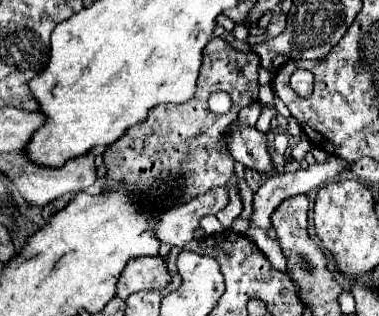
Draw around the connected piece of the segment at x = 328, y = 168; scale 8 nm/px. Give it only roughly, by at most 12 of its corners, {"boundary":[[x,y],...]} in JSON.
{"boundary":[[341,157],[269,177],[253,197],[245,237],[285,271],[269,239],[271,213],[293,195],[309,193],[347,167]]}

